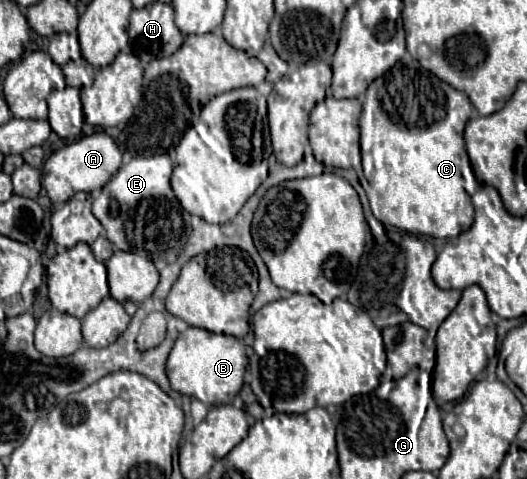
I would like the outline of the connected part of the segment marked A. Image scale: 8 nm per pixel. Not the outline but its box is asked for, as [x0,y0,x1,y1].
[42,132,122,204]

